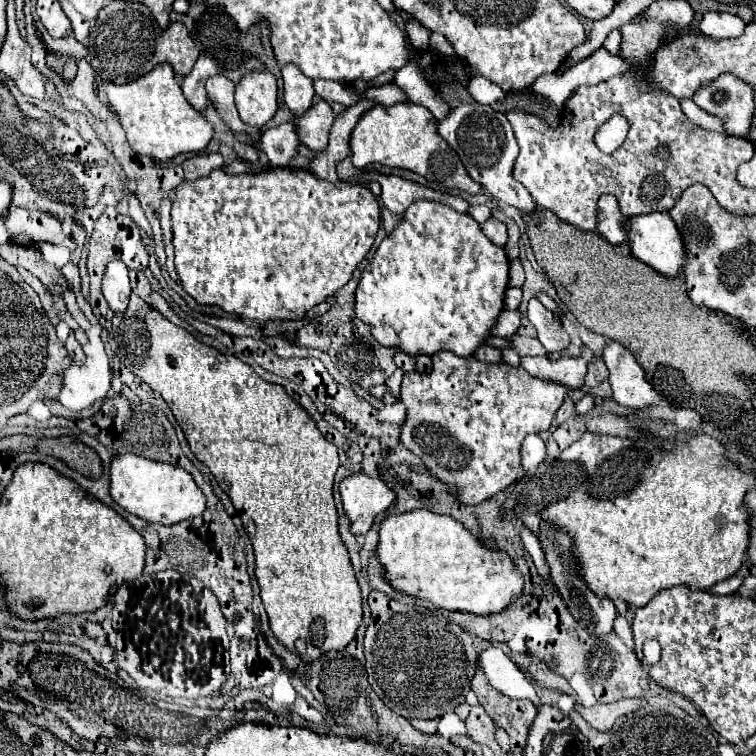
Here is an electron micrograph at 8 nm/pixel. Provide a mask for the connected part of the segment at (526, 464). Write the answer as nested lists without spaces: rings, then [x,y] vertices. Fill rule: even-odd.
[[[529,434],[521,444],[521,458],[523,458],[523,470],[533,472],[543,460],[545,460],[545,442],[539,434]]]

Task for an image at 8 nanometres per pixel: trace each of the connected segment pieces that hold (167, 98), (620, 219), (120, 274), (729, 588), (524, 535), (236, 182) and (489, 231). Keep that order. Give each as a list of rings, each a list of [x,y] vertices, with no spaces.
[[[157,64],[153,72],[147,72],[129,84],[109,82],[105,94],[111,110],[119,114],[121,126],[127,132],[127,142],[141,156],[171,160],[179,154],[203,152],[213,138],[213,126],[185,100],[171,64]]]
[[[609,194],[597,202],[597,232],[613,244],[625,242],[625,216],[617,208],[617,200]]]
[[[113,260],[107,264],[105,276],[103,276],[103,296],[109,302],[109,308],[113,312],[123,312],[129,304],[129,270],[121,260]]]
[[[735,574],[735,576],[729,576],[729,578],[721,580],[719,584],[711,586],[709,592],[713,592],[713,594],[735,594],[741,588],[741,584],[743,584],[743,578]]]
[[[521,526],[521,540],[523,540],[523,544],[525,544],[525,550],[531,554],[531,558],[533,558],[533,562],[535,562],[539,574],[549,582],[549,580],[551,580],[551,578],[549,578],[549,568],[547,568],[547,562],[545,562],[543,552],[541,552],[541,546],[539,546],[539,542],[537,542],[537,536],[535,536],[527,526]]]
[[[221,168],[213,170],[209,176],[199,178],[195,182],[183,182],[173,198],[171,206],[171,222],[173,222],[173,246],[175,246],[175,268],[179,274],[179,280],[185,288],[187,294],[191,294],[199,304],[213,304],[221,306],[229,314],[237,314],[241,318],[257,320],[259,324],[265,324],[269,320],[299,320],[305,316],[307,310],[311,310],[315,304],[327,300],[333,296],[337,290],[341,290],[353,276],[353,270],[359,266],[359,262],[367,256],[367,252],[373,246],[373,240],[377,236],[381,218],[379,218],[379,202],[377,198],[361,184],[353,186],[347,182],[337,182],[331,184],[327,180],[315,178],[307,170],[299,168],[267,168],[255,174],[239,174],[239,176],[229,176]]]
[[[491,218],[491,220],[487,220],[485,224],[481,224],[481,228],[483,228],[483,234],[485,234],[493,244],[505,246],[505,242],[507,242],[507,228],[505,228],[503,222]]]

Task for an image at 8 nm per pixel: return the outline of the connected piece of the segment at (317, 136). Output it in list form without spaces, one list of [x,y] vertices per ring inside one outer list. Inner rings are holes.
[[[325,100],[313,104],[305,116],[297,118],[297,134],[301,144],[307,144],[313,152],[323,152],[327,148],[333,120],[335,114]]]

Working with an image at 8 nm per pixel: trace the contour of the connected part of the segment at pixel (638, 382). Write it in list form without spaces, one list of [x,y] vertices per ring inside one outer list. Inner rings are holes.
[[[607,340],[601,358],[607,364],[613,398],[619,404],[629,408],[645,408],[649,404],[657,404],[659,394],[653,390],[653,386],[649,386],[631,352],[627,352],[621,344]]]

